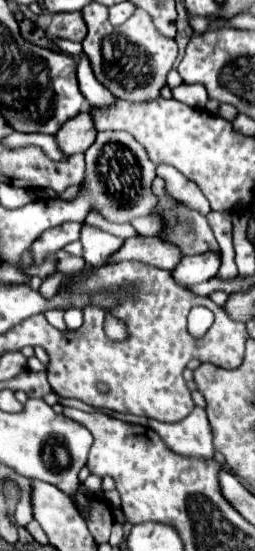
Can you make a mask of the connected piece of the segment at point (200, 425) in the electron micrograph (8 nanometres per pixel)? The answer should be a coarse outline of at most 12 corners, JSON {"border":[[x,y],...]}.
{"border":[[203,408],[173,424],[149,420],[175,452],[213,458],[213,436]]}

